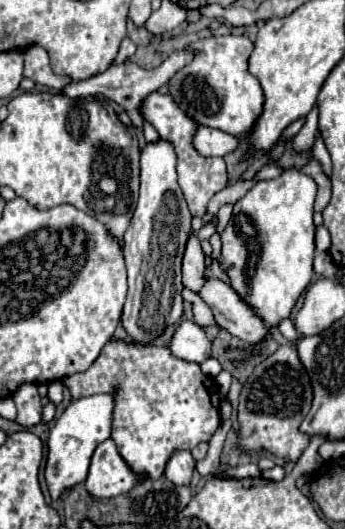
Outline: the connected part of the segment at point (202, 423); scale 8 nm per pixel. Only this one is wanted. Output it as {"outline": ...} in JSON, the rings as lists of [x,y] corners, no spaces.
{"outline":[[[109,340],[89,370],[63,378],[63,384],[67,384],[73,400],[79,400],[83,396],[93,396],[93,394],[115,392],[111,438],[117,444],[117,450],[121,458],[127,462],[127,466],[137,476],[143,478],[151,478],[151,480],[161,478],[167,460],[171,458],[173,452],[193,450],[199,442],[209,440],[221,424],[221,416],[219,416],[221,398],[217,394],[215,380],[203,374],[199,364],[185,362],[171,356],[171,352],[165,346],[153,346],[153,344],[145,346],[129,340]]]}

